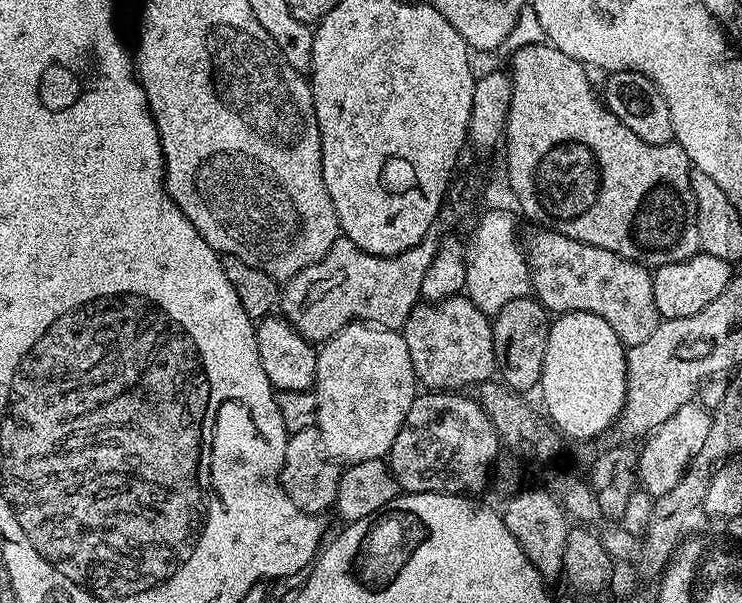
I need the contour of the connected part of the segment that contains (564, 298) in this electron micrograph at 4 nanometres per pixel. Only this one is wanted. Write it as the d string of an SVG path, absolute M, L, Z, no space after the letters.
M537 227L523 241L524 256L528 259L528 273L532 279L532 292L543 308L552 314L565 312L589 312L598 314L598 318L606 318L610 322L610 330L618 334L618 338L628 348L638 346L638 342L646 342L654 330L658 330L662 317L658 314L658 306L654 306L654 286L652 272L635 260L622 258L618 253L593 244L583 244L566 234L552 232L549 228Z

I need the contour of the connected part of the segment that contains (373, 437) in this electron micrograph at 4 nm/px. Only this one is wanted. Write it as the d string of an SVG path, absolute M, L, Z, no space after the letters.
M353 322L347 324L338 334L334 334L330 339L323 341L322 347L316 354L316 382L314 385L316 394L316 431L320 434L320 443L324 446L324 451L333 461L341 462L345 460L345 465L352 465L366 462L367 459L381 459L387 457L394 446L394 438L398 438L398 430L402 430L402 422L418 394L418 381L416 371L410 362L410 350L406 350L406 342L399 331L383 326L373 326L367 322Z

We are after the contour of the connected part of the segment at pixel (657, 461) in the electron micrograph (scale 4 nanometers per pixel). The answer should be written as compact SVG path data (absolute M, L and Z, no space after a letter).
M693 402L682 406L666 422L662 422L655 432L643 441L644 449L638 452L635 463L638 473L639 487L653 498L666 494L666 490L674 490L678 482L688 470L688 463L702 450L702 442L706 442L706 434L712 421L709 409L699 408L699 403Z

